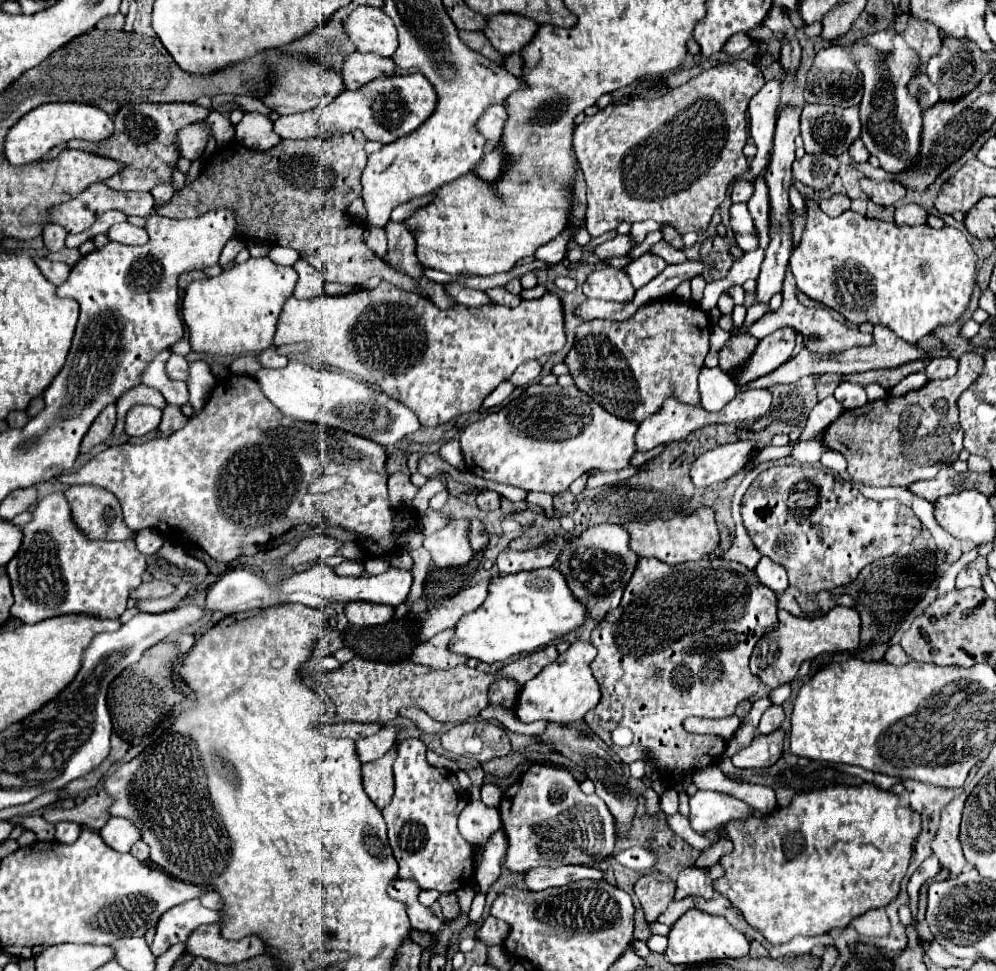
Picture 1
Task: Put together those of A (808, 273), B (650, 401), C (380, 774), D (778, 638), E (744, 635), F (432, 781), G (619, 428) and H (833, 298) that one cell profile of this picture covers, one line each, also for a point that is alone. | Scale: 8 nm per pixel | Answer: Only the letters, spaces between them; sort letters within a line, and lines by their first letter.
A H
B
C
D
E
F
G

